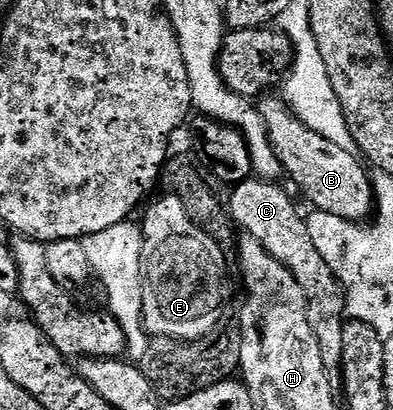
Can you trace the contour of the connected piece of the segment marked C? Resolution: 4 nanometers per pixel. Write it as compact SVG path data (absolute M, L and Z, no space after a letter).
M258 176L234 183L231 194L231 218L250 237L257 239L286 270L295 277L297 284L305 292L308 303L316 311L320 310L327 319L318 327L319 347L323 353L323 363L329 368L340 365L343 356L343 329L345 327L345 295L343 287L335 278L335 273L325 264L325 256L317 252L313 236L309 236L307 218L299 215L295 202L274 181L264 180Z

